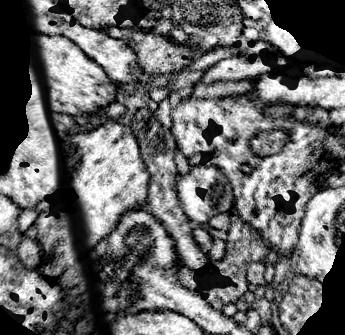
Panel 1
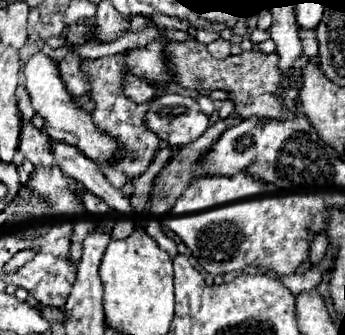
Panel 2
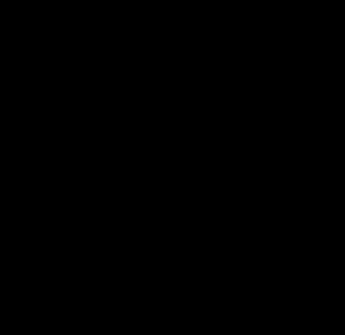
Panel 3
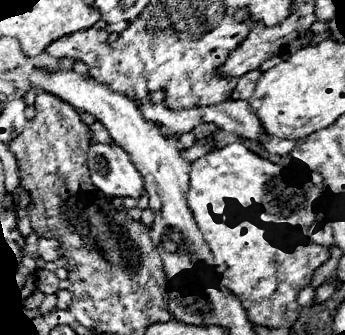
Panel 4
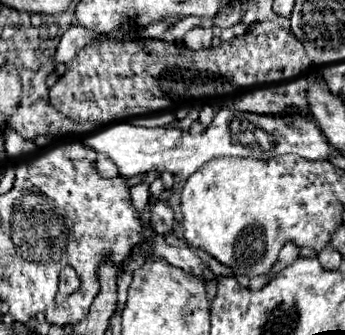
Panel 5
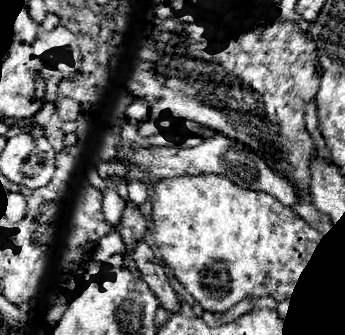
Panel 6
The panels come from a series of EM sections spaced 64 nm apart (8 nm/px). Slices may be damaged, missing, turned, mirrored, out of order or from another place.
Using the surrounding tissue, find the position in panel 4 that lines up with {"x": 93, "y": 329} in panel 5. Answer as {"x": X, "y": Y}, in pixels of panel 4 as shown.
{"x": 298, "y": 19}

